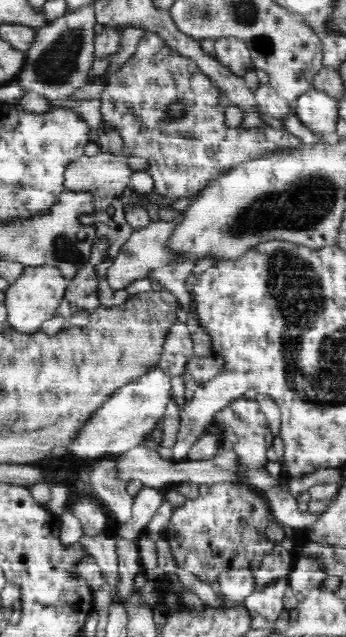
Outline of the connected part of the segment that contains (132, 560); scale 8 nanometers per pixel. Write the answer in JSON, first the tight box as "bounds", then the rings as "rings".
{"bounds":[116,533,142,598],"rings":[[[116,533],[116,553],[118,556],[118,569],[121,573],[124,587],[118,591],[122,597],[126,598],[135,593],[131,581],[133,581],[137,571],[142,567],[140,564],[140,541],[139,539],[128,539],[120,533]]]}

